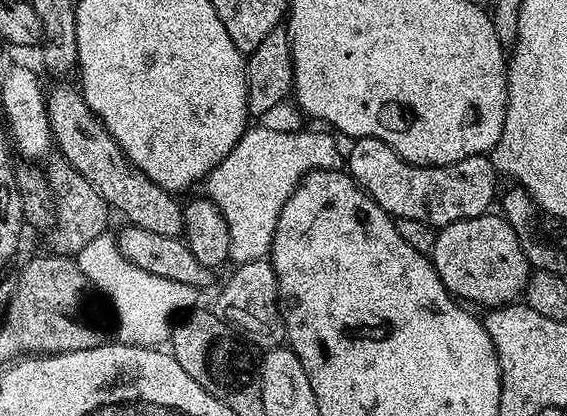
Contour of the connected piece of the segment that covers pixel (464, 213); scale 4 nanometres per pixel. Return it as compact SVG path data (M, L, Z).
M361 136L346 152L346 171L353 176L363 192L368 192L396 220L418 218L439 230L466 218L485 215L497 199L498 173L487 155L471 156L457 164L425 166L411 164L376 136Z

